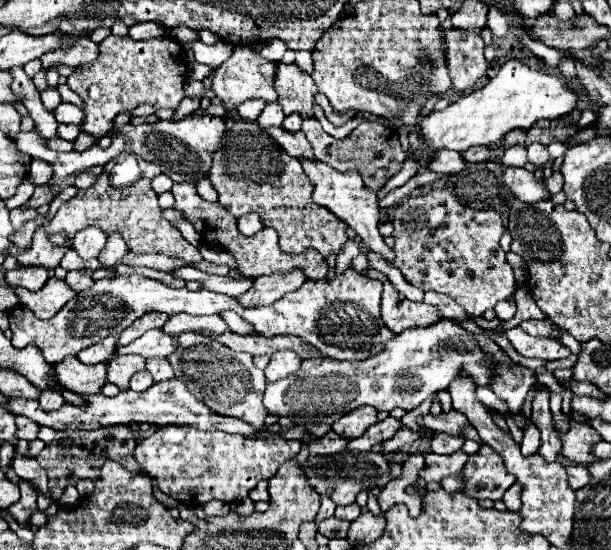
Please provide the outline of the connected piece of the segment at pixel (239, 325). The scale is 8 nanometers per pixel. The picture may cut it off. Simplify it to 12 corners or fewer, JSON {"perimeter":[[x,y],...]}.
{"perimeter":[[222,312],[232,332],[252,336],[254,326],[246,324],[236,312]]}

